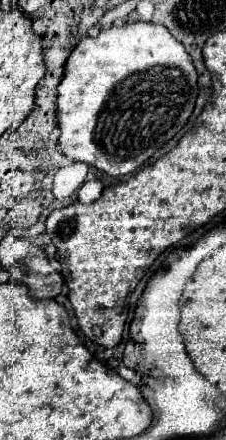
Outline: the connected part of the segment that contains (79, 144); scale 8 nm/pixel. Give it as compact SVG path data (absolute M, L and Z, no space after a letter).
M143 21L113 25L109 29L103 29L97 37L85 37L81 43L77 43L77 47L73 49L73 53L69 55L69 59L65 63L65 73L61 77L61 83L57 85L57 125L61 131L59 147L67 159L83 161L91 167L97 167L99 171L105 171L111 177L121 177L121 175L133 173L143 163L147 163L157 149L161 149L169 139L173 139L183 129L189 115L193 113L195 97L197 97L197 71L193 67L193 61L191 61L189 53L185 51L185 47L165 27L155 25L155 23L143 23Z

